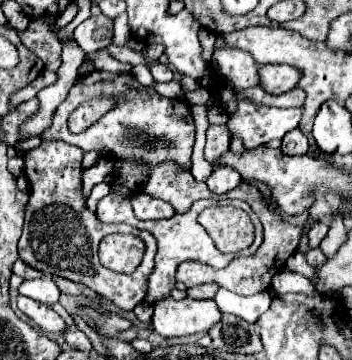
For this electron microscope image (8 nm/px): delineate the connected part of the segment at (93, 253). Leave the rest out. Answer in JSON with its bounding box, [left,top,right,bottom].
[18,142,156,310]

